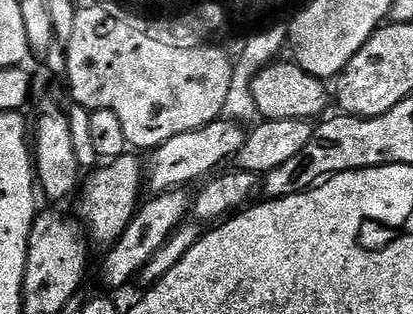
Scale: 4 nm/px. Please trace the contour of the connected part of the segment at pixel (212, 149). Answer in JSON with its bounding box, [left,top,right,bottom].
[150,117,248,193]

